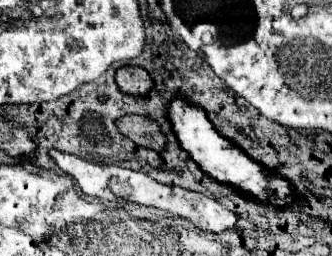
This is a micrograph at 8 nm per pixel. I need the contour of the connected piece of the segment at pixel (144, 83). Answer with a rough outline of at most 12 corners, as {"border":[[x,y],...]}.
{"border":[[132,65],[116,71],[122,93],[136,97],[150,93],[154,81],[148,71]]}

